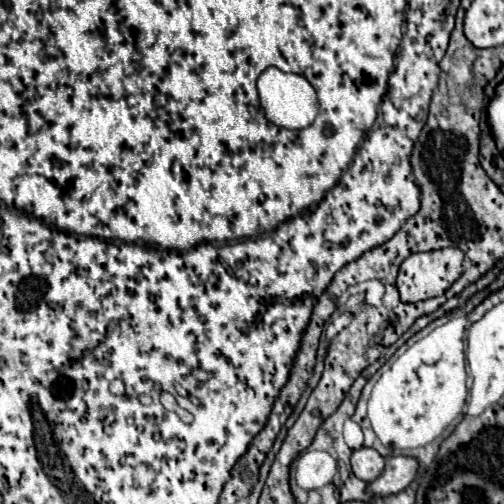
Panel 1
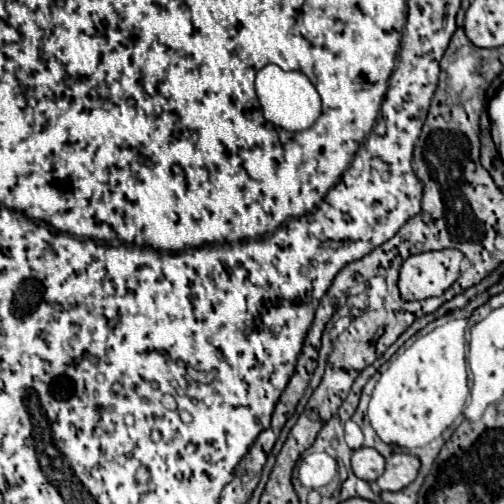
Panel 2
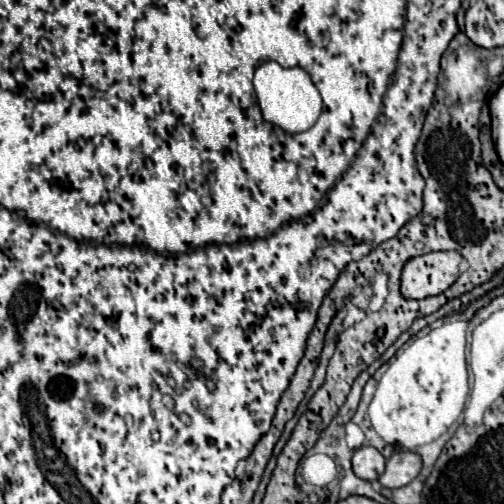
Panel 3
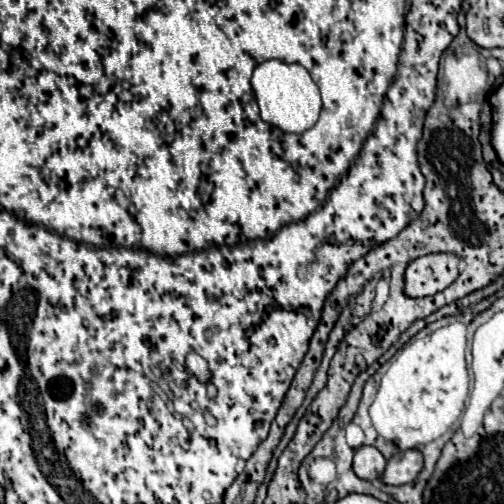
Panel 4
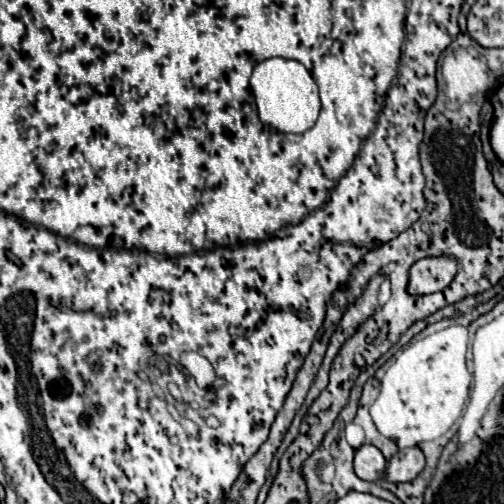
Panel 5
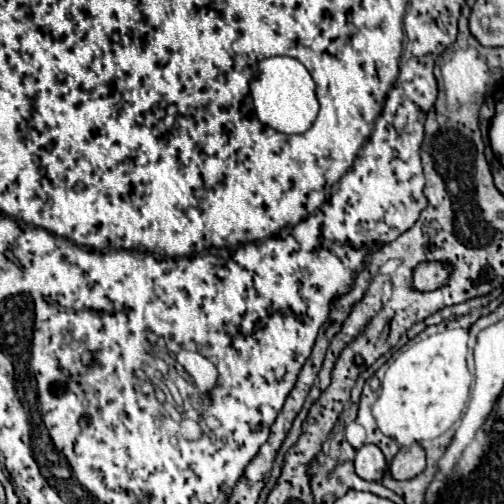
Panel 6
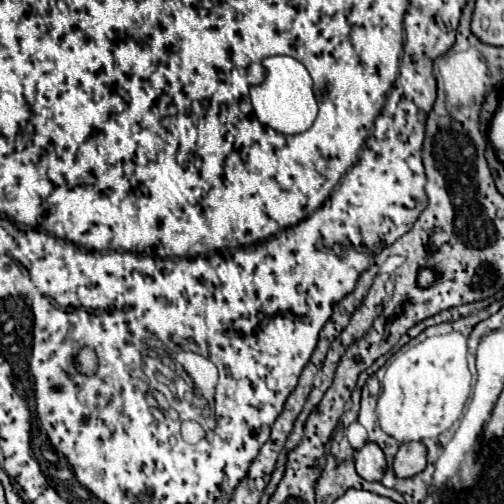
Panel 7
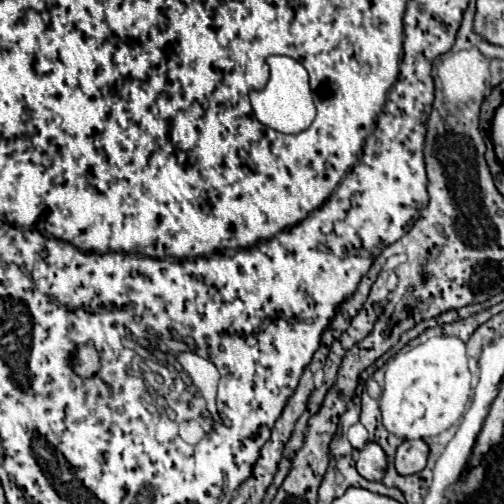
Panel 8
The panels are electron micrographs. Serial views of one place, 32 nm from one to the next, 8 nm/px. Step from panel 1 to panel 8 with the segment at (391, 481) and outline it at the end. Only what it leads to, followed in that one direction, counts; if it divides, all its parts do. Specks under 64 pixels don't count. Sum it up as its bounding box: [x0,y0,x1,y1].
[396,440,428,476]

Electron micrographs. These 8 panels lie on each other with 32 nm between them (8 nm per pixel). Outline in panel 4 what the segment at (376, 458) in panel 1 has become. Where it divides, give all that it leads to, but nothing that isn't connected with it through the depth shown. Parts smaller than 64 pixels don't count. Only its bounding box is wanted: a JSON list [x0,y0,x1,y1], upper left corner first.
[354,446,386,480]

